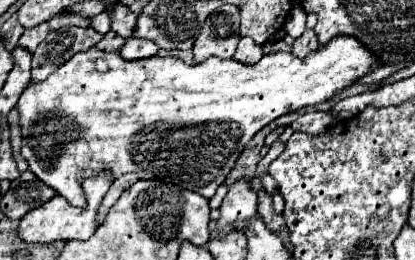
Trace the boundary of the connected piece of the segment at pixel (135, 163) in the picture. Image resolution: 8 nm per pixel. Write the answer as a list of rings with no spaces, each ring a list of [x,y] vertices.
[[[338,36],[332,38],[326,46],[310,52],[304,60],[294,56],[292,52],[274,52],[268,56],[262,56],[260,62],[246,66],[242,62],[236,60],[220,60],[220,58],[208,58],[202,64],[186,64],[180,58],[142,58],[142,60],[124,60],[118,52],[102,52],[98,48],[90,48],[86,52],[78,52],[74,54],[74,58],[70,58],[70,62],[64,62],[62,66],[58,66],[58,70],[54,70],[54,74],[50,74],[50,78],[46,78],[44,82],[32,82],[20,96],[16,108],[20,112],[20,130],[22,130],[22,156],[26,158],[30,170],[48,186],[52,186],[60,196],[64,196],[72,206],[86,206],[86,198],[82,192],[82,180],[88,176],[94,176],[100,170],[112,170],[114,178],[126,174],[126,172],[136,172],[138,178],[142,180],[164,180],[164,182],[172,182],[178,186],[184,186],[192,192],[202,194],[204,198],[212,198],[216,188],[226,180],[226,176],[230,174],[230,170],[234,168],[240,152],[244,150],[244,146],[252,140],[252,136],[264,128],[266,124],[270,124],[272,120],[276,120],[282,114],[288,112],[296,112],[300,108],[306,106],[318,106],[322,102],[328,102],[334,94],[342,92],[344,88],[356,84],[362,76],[366,76],[368,72],[380,68],[382,62],[374,62],[374,54],[370,50],[366,50],[366,46],[362,46],[358,42],[358,38],[350,38],[350,36]]]

